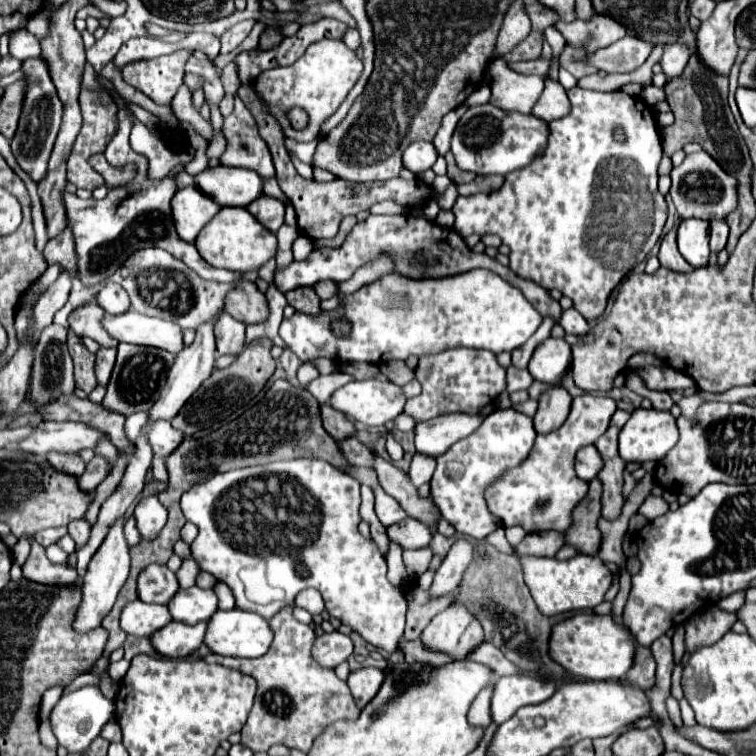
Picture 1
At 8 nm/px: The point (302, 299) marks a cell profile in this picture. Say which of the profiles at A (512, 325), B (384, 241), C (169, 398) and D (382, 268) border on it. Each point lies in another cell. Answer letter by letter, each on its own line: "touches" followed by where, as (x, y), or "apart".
A: touches (308, 312)
B: touches (298, 287)
C: apart
D: apart

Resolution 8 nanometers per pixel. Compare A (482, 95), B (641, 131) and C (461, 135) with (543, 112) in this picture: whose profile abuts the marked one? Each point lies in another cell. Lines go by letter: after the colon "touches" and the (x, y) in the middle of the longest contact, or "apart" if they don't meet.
A: apart
B: touches (570, 109)
C: touches (539, 118)

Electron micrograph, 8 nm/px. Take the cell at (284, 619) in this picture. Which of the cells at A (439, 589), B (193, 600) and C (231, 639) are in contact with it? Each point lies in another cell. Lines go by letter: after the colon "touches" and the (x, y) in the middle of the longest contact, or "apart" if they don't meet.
A: apart
B: apart
C: touches (253, 657)

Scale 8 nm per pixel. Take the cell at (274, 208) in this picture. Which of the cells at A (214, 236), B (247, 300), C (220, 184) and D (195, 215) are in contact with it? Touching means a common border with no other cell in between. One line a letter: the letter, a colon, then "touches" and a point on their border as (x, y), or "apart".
A: touches (258, 220)
B: apart
C: touches (254, 199)
D: apart

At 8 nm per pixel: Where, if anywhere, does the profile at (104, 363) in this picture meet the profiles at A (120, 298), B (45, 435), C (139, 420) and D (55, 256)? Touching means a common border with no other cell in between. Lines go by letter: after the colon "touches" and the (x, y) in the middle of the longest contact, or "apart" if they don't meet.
A: apart
B: apart
C: apart
D: apart

